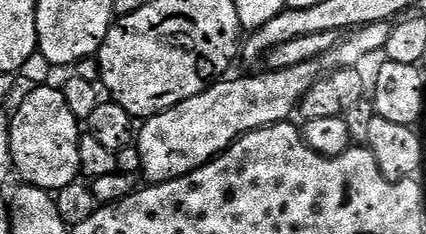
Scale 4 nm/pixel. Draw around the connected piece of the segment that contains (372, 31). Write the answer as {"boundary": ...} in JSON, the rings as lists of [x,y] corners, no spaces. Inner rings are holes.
{"boundary":[[[375,23],[365,27],[357,27],[337,38],[334,49],[322,53],[319,59],[302,61],[302,65],[294,65],[290,69],[281,71],[265,70],[264,75],[248,75],[245,79],[225,78],[219,83],[207,87],[198,97],[190,97],[170,109],[166,109],[157,115],[151,115],[149,119],[143,120],[141,129],[134,139],[136,152],[140,154],[140,171],[145,175],[149,184],[165,183],[171,179],[182,177],[202,165],[206,165],[217,155],[223,153],[231,143],[235,143],[241,135],[257,131],[259,127],[269,127],[275,123],[283,123],[291,120],[297,114],[302,97],[314,85],[314,81],[321,79],[329,71],[337,71],[343,67],[359,68],[360,62],[367,55],[383,52],[386,41],[392,32],[392,23]]]}

